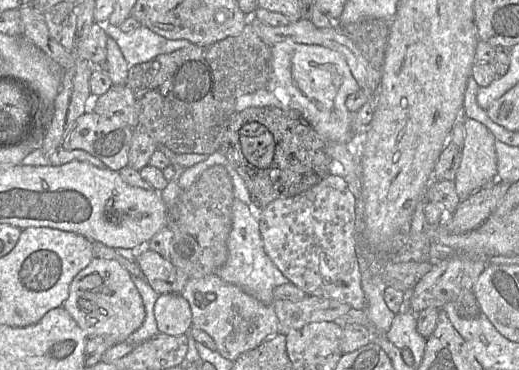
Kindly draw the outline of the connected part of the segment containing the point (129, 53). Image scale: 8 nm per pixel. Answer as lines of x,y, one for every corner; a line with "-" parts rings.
106,23
104,30
120,47
130,67
148,62
158,55
194,45
188,40
169,40
142,25
131,33
125,33
119,27

